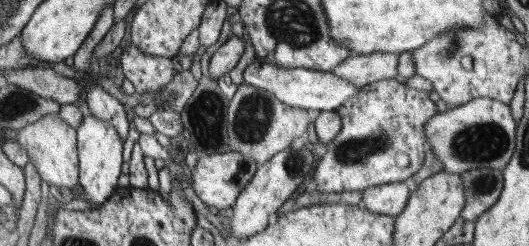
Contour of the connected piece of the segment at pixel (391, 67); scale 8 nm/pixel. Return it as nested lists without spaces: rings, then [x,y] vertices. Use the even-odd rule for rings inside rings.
[[[384,52],[352,54],[351,58],[344,59],[340,66],[330,71],[361,88],[374,81],[394,78],[398,74],[399,55]]]

